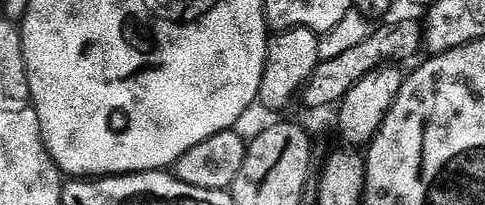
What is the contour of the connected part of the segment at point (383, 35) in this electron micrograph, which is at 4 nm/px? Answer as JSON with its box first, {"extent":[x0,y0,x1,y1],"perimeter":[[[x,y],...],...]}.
{"extent":[302,20,423,110],"perimeter":[[[419,20],[400,21],[397,25],[384,25],[373,28],[371,35],[358,47],[352,47],[343,55],[338,55],[329,61],[321,61],[317,65],[312,76],[303,85],[302,96],[304,95],[305,110],[316,107],[326,107],[327,105],[339,106],[344,96],[350,92],[362,78],[377,66],[385,64],[387,59],[393,62],[408,61],[416,52],[421,52],[423,40],[422,25]]]}

